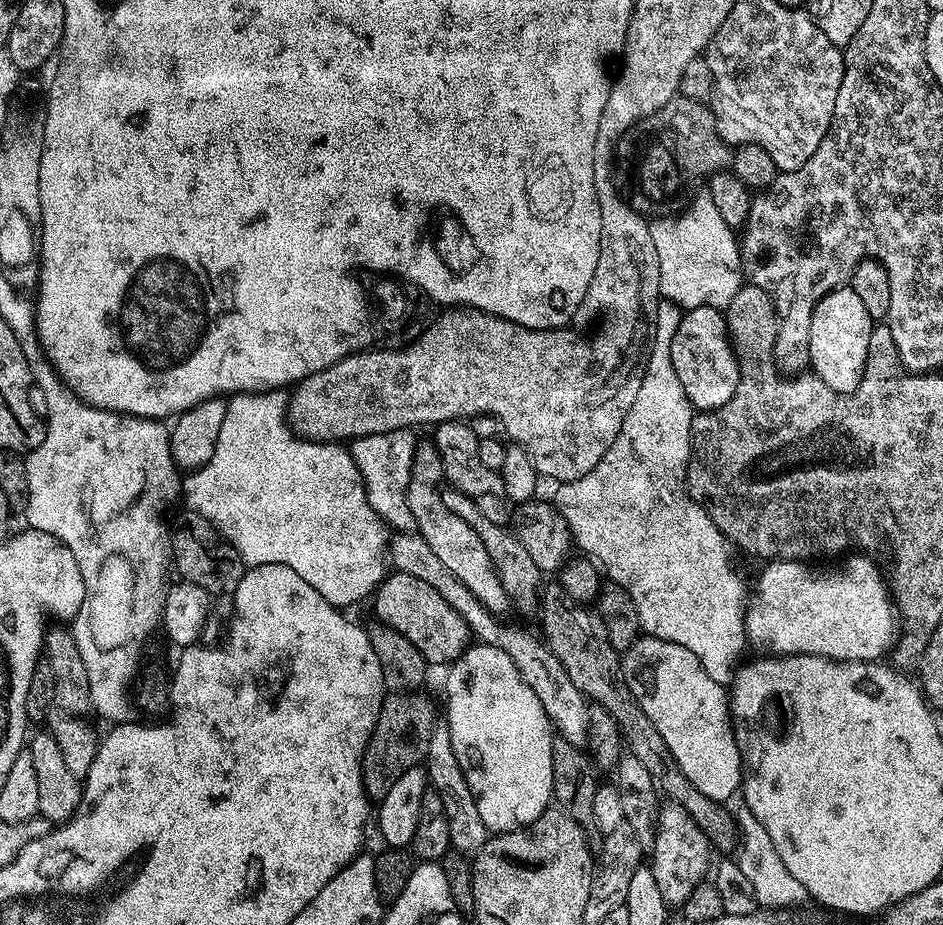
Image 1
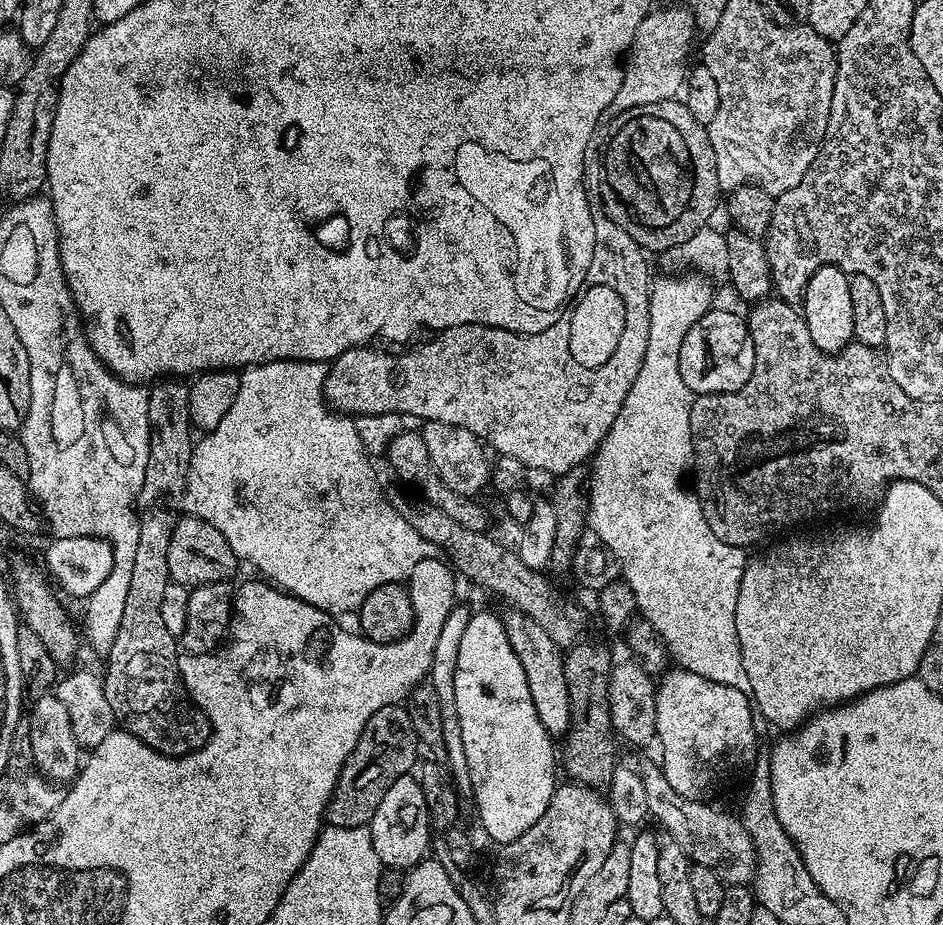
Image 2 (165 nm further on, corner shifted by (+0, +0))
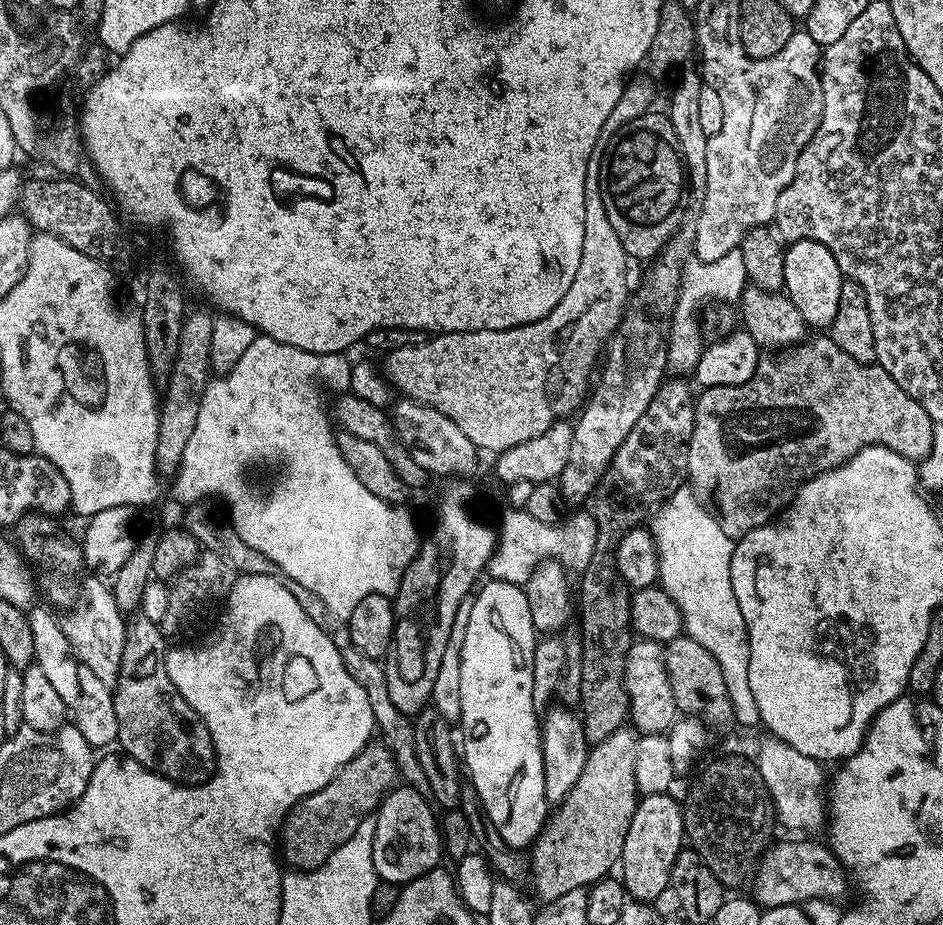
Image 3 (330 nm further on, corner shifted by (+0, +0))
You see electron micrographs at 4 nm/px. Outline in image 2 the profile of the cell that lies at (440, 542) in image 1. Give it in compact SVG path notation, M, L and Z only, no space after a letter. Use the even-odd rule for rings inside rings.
M508 610L508 613L503 613L502 619L506 638L510 638L510 646L514 654L518 654L518 662L522 662L522 671L526 674L526 686L530 686L530 702L534 702L534 710L542 726L549 736L563 737L573 725L570 714L570 692L566 690L566 674L564 673L565 653L552 641L550 634L546 634L546 630L542 630L542 626L538 626L538 622L534 622L534 618L530 618L525 612Z

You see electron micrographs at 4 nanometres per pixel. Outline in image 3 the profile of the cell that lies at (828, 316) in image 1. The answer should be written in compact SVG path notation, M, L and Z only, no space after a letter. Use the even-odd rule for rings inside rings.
M794 240L784 248L784 286L783 291L798 306L798 314L802 314L805 325L816 330L824 330L834 322L834 314L838 314L838 294L842 294L842 286L846 277L841 272L834 254L822 242L813 240Z

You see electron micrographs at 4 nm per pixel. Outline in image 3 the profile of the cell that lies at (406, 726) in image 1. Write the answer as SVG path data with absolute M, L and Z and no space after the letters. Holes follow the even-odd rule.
M376 743L367 744L358 755L350 758L350 762L336 771L334 778L326 782L322 790L299 800L284 817L278 833L278 844L285 865L296 870L320 868L326 862L329 849L335 847L335 842L342 841L349 833L353 833L368 808L372 808L372 805L379 806L389 789L397 783L397 762L392 749L383 743Z

